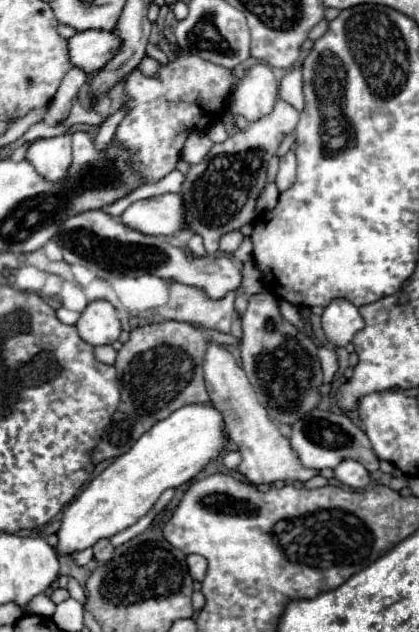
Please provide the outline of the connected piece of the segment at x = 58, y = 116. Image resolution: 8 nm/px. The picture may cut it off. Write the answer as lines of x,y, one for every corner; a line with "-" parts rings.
72,68
72,70
64,76
64,80
62,80
58,92
56,92
56,96
52,98
52,104
50,104
50,108
48,108
48,114
46,114
46,118
44,118
44,122
46,122
48,126
56,126
56,124
60,124
64,118
68,118
70,108
72,108
72,102
74,102
74,98
78,96
82,84
86,84
86,82
88,82
88,76
86,76
82,70
78,70
78,68

